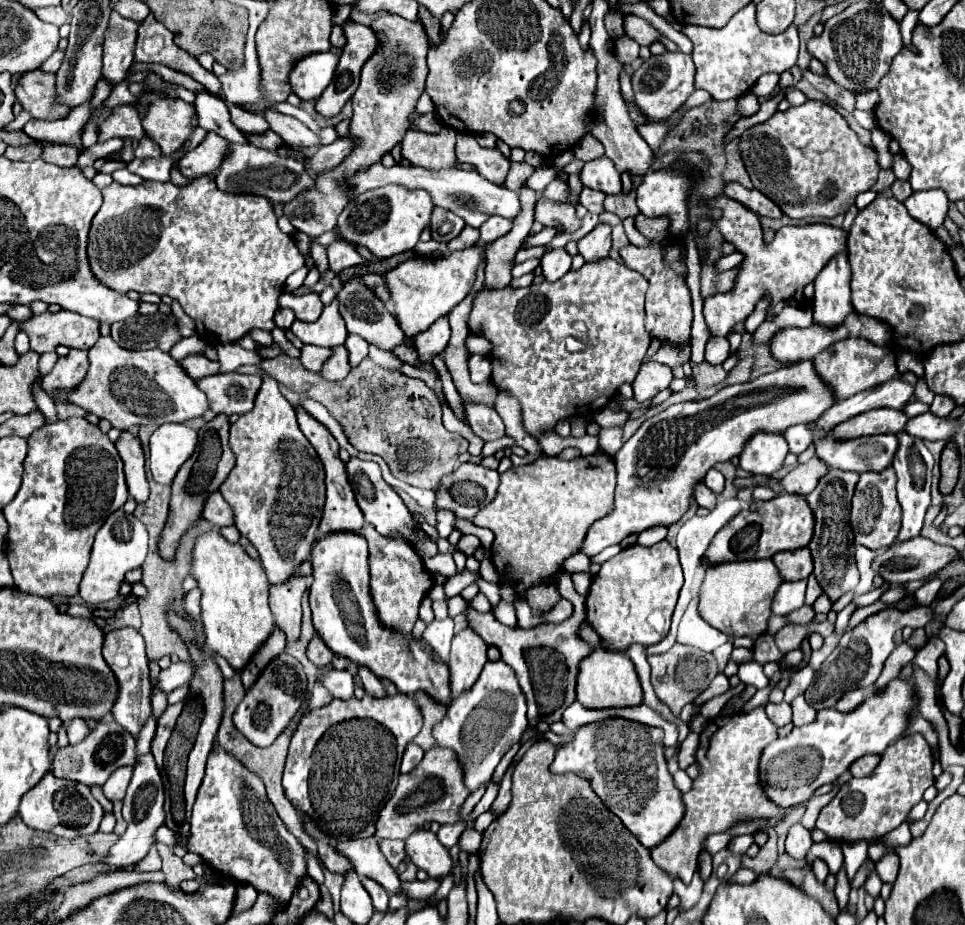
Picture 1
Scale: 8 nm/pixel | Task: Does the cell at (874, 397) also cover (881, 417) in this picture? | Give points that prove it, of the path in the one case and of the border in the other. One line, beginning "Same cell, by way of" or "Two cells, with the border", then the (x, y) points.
Two cells, with the border (833, 431), (833, 428), (842, 421), (875, 408), (905, 410)

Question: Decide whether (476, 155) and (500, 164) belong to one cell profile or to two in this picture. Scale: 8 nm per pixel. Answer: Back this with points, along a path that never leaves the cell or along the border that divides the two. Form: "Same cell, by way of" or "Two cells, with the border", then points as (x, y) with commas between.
Same cell, by way of (488, 156)

